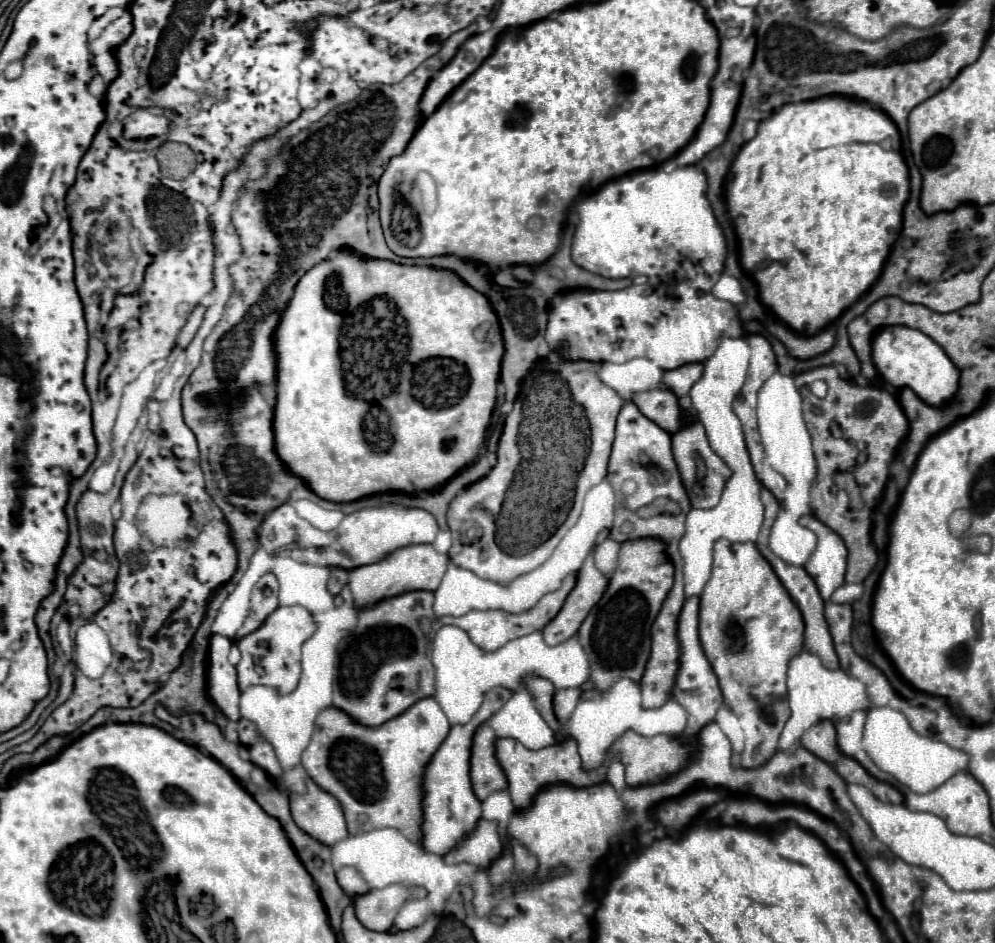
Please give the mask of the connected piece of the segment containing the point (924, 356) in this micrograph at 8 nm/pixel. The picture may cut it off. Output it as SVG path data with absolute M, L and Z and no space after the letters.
M886 326L872 340L872 360L876 370L896 388L910 386L930 406L942 406L954 398L958 390L960 372L950 362L946 352L926 334L908 326Z

